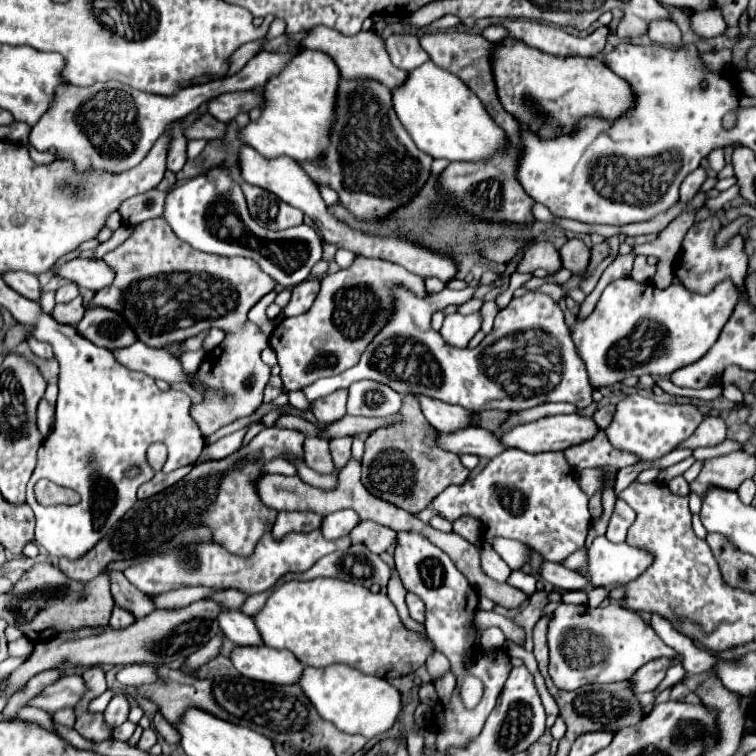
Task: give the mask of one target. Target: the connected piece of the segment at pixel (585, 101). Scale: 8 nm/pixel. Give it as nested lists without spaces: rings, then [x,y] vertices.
[[[505,39],[493,53],[493,71],[501,105],[543,139],[573,133],[585,117],[615,121],[635,107],[631,85],[611,73],[599,57],[553,57],[527,47],[523,41]]]

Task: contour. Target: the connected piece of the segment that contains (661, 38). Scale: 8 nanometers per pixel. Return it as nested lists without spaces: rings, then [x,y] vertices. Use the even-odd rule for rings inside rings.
[[[653,21],[649,25],[649,39],[659,45],[669,45],[669,47],[681,47],[681,31],[673,21]]]

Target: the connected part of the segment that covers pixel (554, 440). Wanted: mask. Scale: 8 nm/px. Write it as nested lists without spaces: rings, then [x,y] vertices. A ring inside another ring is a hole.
[[[555,415],[543,417],[533,423],[517,425],[505,435],[499,435],[507,447],[519,447],[527,453],[563,451],[571,445],[589,441],[599,433],[599,425],[593,417],[583,415]]]

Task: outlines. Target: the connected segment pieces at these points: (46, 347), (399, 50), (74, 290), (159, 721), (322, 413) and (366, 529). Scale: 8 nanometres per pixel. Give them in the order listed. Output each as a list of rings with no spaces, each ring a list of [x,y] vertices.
[[[29,337],[27,343],[29,343],[29,347],[31,347],[31,351],[35,355],[39,355],[39,357],[53,357],[53,349],[51,349],[49,343],[41,343],[35,337]]]
[[[391,35],[385,39],[387,53],[391,55],[393,65],[413,71],[425,61],[429,61],[427,53],[421,49],[419,39],[415,35]]]
[[[65,283],[63,287],[59,287],[57,289],[57,295],[55,295],[55,299],[59,301],[59,303],[65,303],[65,301],[71,301],[71,299],[75,299],[79,295],[79,287],[75,285],[75,283]]]
[[[161,713],[155,715],[153,725],[155,725],[155,729],[163,735],[163,739],[165,739],[169,745],[177,745],[177,743],[179,743],[179,731],[177,731]]]
[[[339,389],[333,395],[321,397],[319,401],[311,403],[311,413],[321,425],[327,425],[331,421],[337,421],[345,415],[345,403],[347,403],[347,391]]]
[[[361,521],[353,533],[349,533],[353,545],[365,545],[373,553],[383,553],[395,543],[396,531],[381,527],[379,523],[373,521]]]

